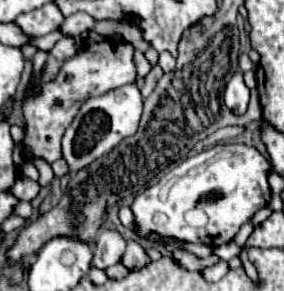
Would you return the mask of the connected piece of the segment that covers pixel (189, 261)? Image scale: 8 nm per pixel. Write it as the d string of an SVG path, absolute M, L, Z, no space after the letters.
M176 250L176 252L172 254L172 258L174 258L182 268L186 268L186 270L200 270L200 268L206 268L206 266L212 266L212 264L218 262L218 256L216 256L216 254L200 260L200 258L196 258L194 254L188 254L188 252L182 252L182 250Z

